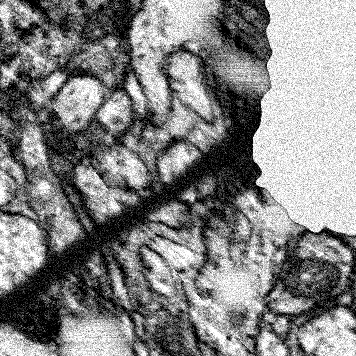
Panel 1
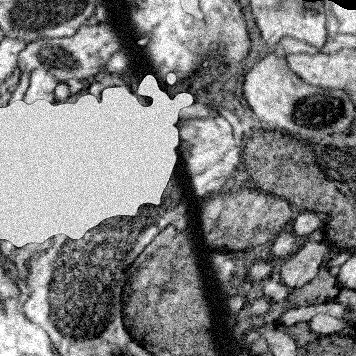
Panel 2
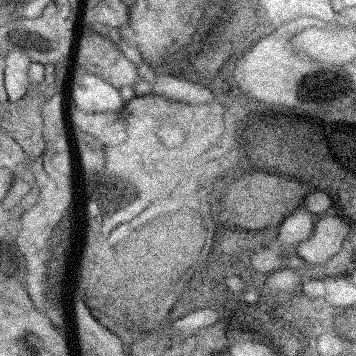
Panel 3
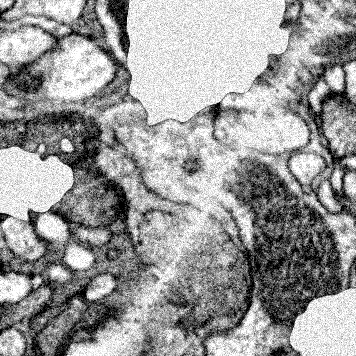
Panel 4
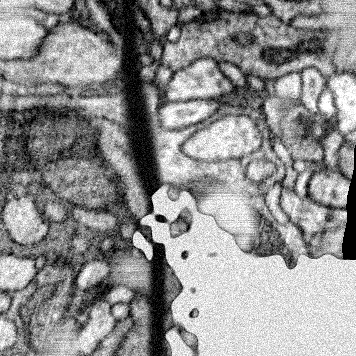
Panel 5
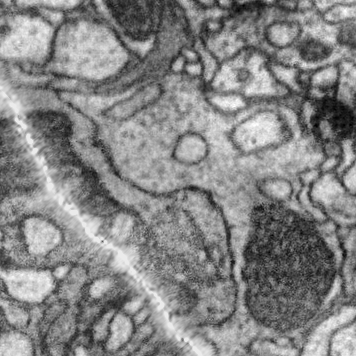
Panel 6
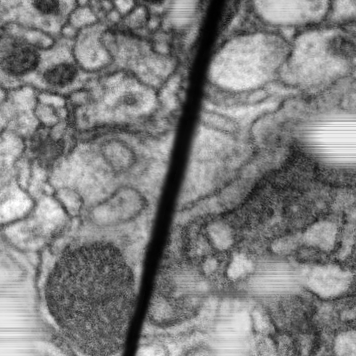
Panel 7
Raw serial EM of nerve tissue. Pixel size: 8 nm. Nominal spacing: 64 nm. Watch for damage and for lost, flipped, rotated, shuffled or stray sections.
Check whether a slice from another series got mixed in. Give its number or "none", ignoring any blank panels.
1

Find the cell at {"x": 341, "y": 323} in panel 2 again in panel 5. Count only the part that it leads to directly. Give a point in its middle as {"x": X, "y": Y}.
{"x": 5, "y": 273}

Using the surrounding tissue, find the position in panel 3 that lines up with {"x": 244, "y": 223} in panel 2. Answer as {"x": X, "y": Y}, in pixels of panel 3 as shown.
{"x": 251, "y": 204}

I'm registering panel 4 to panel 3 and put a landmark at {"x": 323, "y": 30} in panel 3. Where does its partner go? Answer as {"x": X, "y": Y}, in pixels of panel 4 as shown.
{"x": 20, "y": 26}

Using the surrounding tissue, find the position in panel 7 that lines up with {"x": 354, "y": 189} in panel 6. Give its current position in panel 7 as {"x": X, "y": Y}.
{"x": 18, "y": 213}

